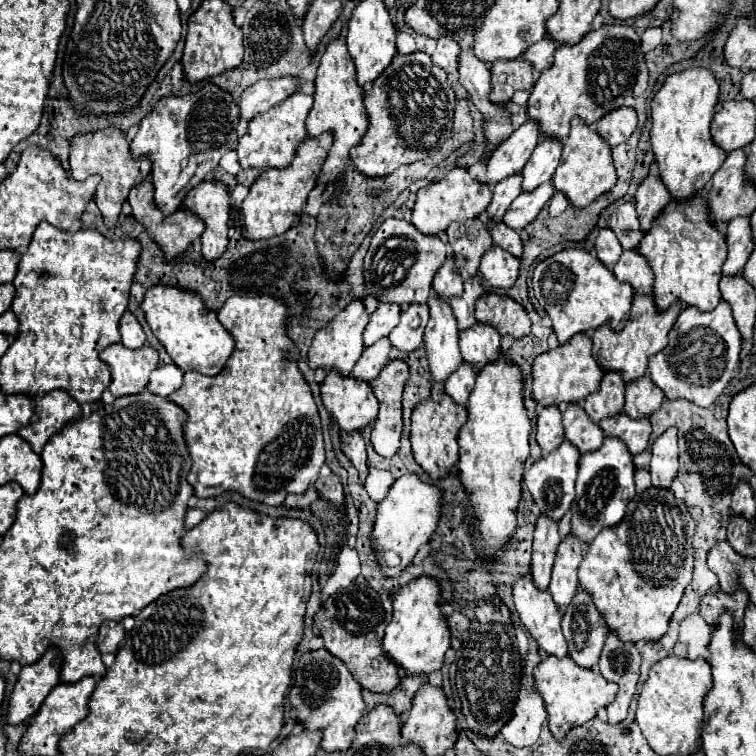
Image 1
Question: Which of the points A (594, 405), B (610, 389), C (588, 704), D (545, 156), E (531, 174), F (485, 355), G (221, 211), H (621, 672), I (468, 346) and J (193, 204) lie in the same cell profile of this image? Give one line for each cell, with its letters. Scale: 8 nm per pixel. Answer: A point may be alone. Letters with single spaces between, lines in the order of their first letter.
A B
C
D E
F I
G J
H

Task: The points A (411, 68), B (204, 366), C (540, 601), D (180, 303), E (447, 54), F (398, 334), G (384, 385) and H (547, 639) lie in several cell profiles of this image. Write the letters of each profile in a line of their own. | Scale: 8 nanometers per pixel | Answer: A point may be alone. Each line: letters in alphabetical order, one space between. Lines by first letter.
A
B D
C H
E
F
G

